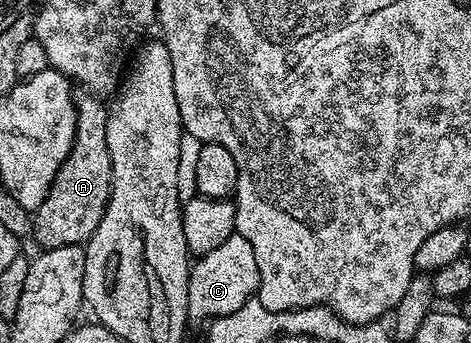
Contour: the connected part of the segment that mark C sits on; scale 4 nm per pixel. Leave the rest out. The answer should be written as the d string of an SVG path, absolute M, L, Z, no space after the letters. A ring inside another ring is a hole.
M234 235L223 242L216 250L200 257L190 267L189 285L187 286L187 306L190 321L208 322L216 316L235 314L239 306L254 299L259 286L259 266L255 262L255 250L251 250L251 242L247 238Z

